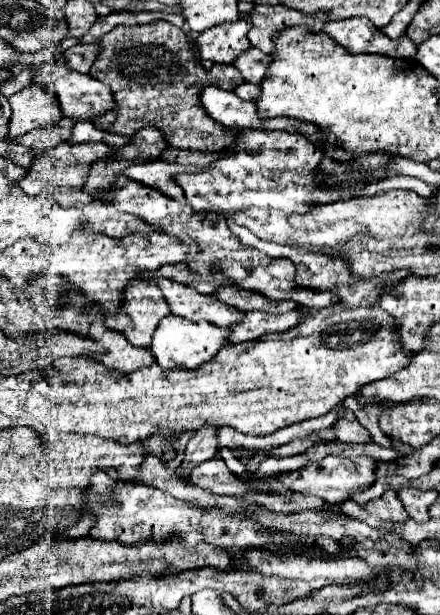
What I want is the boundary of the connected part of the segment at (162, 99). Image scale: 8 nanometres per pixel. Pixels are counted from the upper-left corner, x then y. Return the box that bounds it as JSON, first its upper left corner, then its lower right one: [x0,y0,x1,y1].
[90,20,244,152]

